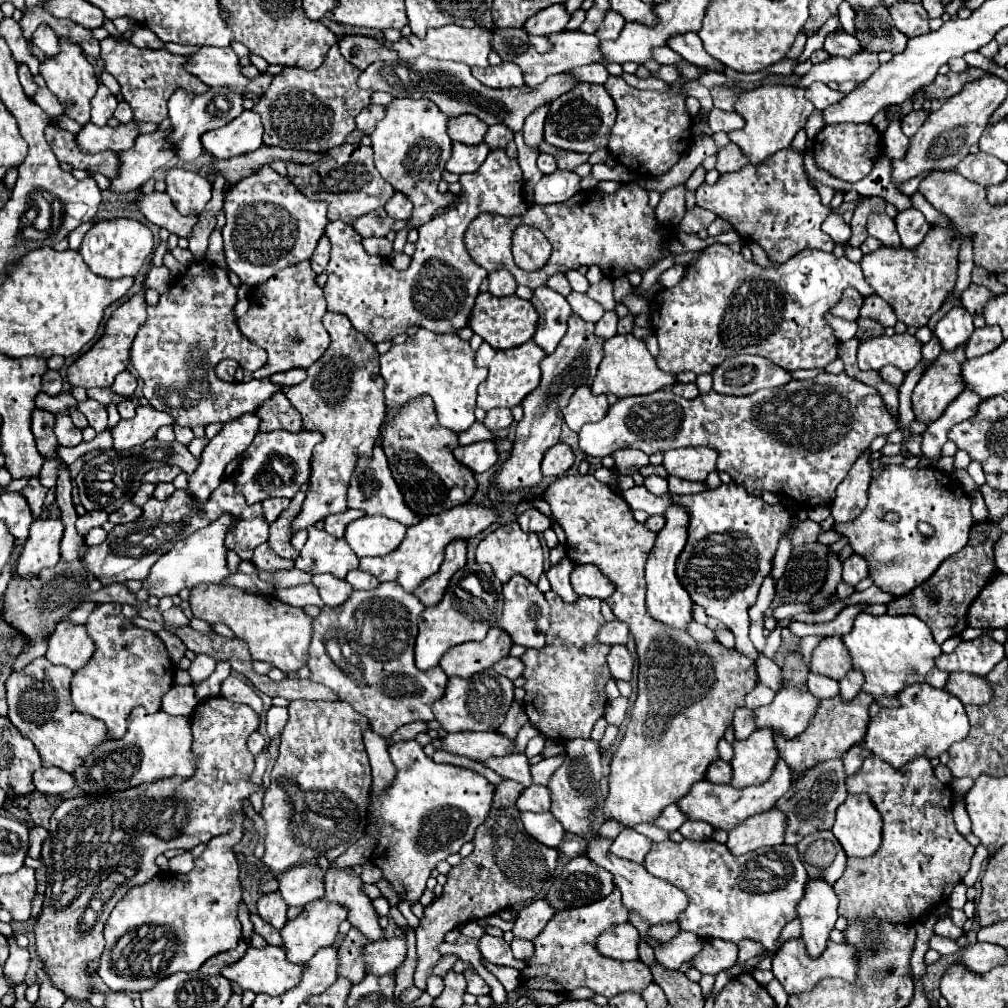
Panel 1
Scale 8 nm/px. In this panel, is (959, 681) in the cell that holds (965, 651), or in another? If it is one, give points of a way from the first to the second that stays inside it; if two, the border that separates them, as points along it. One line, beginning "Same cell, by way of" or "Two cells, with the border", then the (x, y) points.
Two cells, with the border (950, 673), (962, 671), (971, 672), (972, 674), (977, 674), (978, 676), (987, 676)

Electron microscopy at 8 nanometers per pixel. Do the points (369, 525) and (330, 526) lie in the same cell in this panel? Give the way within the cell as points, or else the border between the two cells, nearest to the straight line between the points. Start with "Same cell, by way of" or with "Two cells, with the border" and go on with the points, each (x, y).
Two cells, with the border (344, 537), (346, 528), (354, 520), (364, 517), (365, 515)

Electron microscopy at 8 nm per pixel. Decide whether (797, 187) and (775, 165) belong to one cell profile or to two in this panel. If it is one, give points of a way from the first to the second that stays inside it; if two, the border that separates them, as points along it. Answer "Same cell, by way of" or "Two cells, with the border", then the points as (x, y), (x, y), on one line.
Same cell, by way of (786, 176)

